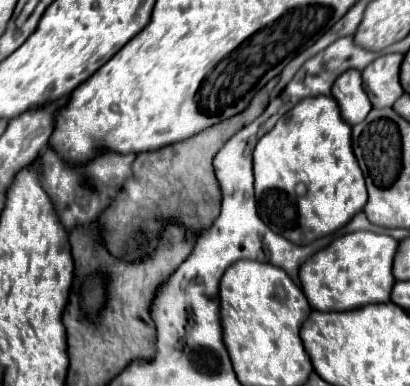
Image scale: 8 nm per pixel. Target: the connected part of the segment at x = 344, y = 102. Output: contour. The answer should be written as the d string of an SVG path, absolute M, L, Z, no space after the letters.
M347 70L343 72L335 84L333 84L333 98L337 100L339 108L341 108L341 116L351 124L359 124L363 118L367 118L367 114L371 112L371 102L369 96L363 88L363 80L361 80L361 72L359 70Z

